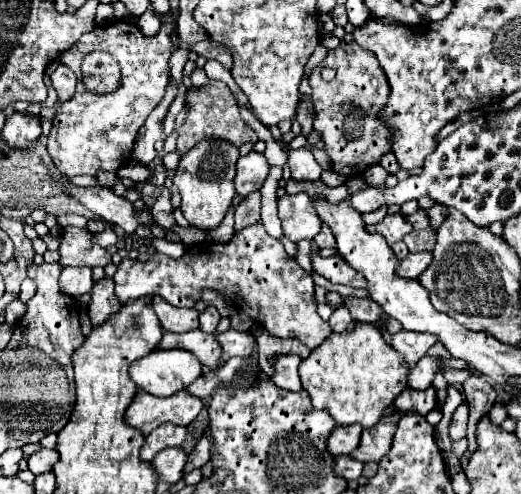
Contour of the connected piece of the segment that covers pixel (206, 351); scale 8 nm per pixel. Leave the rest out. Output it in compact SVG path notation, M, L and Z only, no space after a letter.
M192 330L192 332L184 332L184 334L164 332L162 340L158 342L156 348L162 348L162 350L170 350L170 348L188 350L208 368L216 368L218 362L220 362L220 356L222 356L222 350L216 342L216 336L206 334L202 330Z

